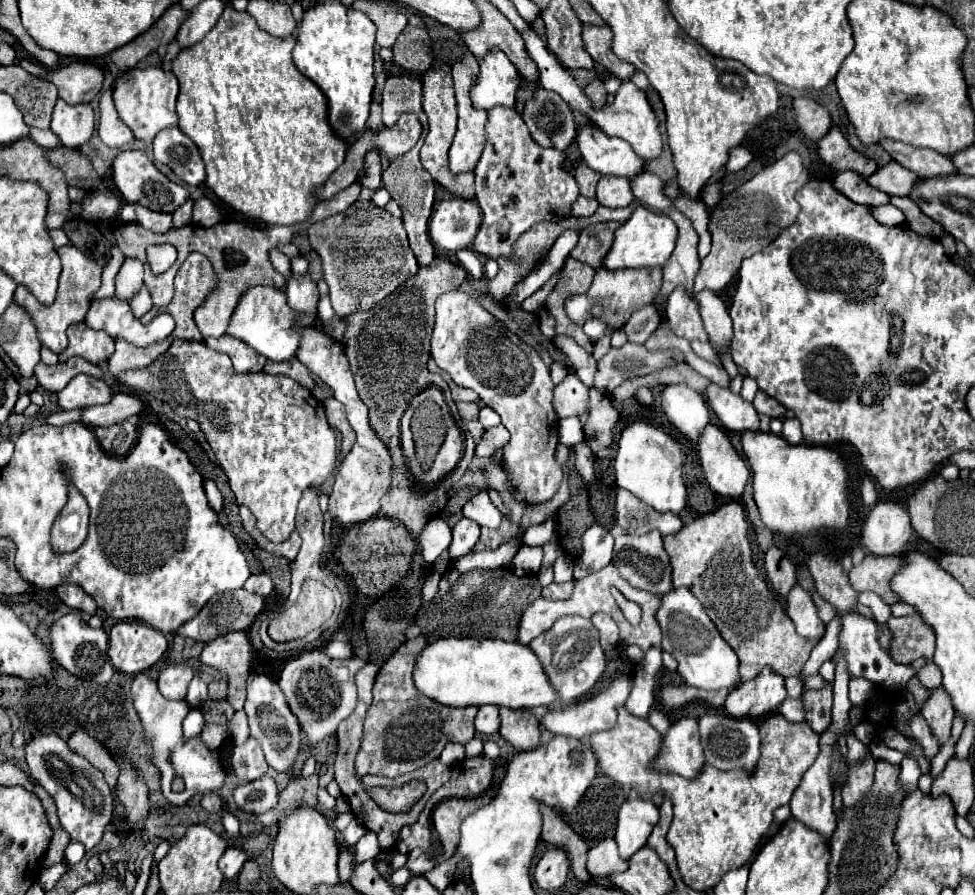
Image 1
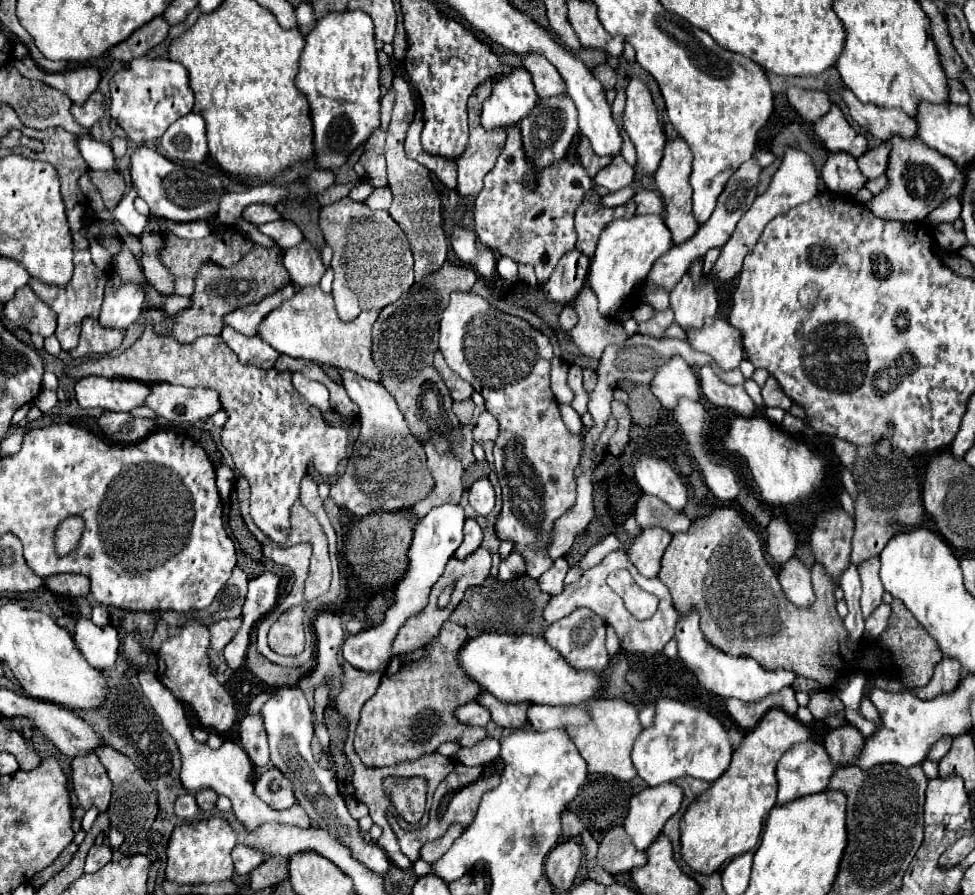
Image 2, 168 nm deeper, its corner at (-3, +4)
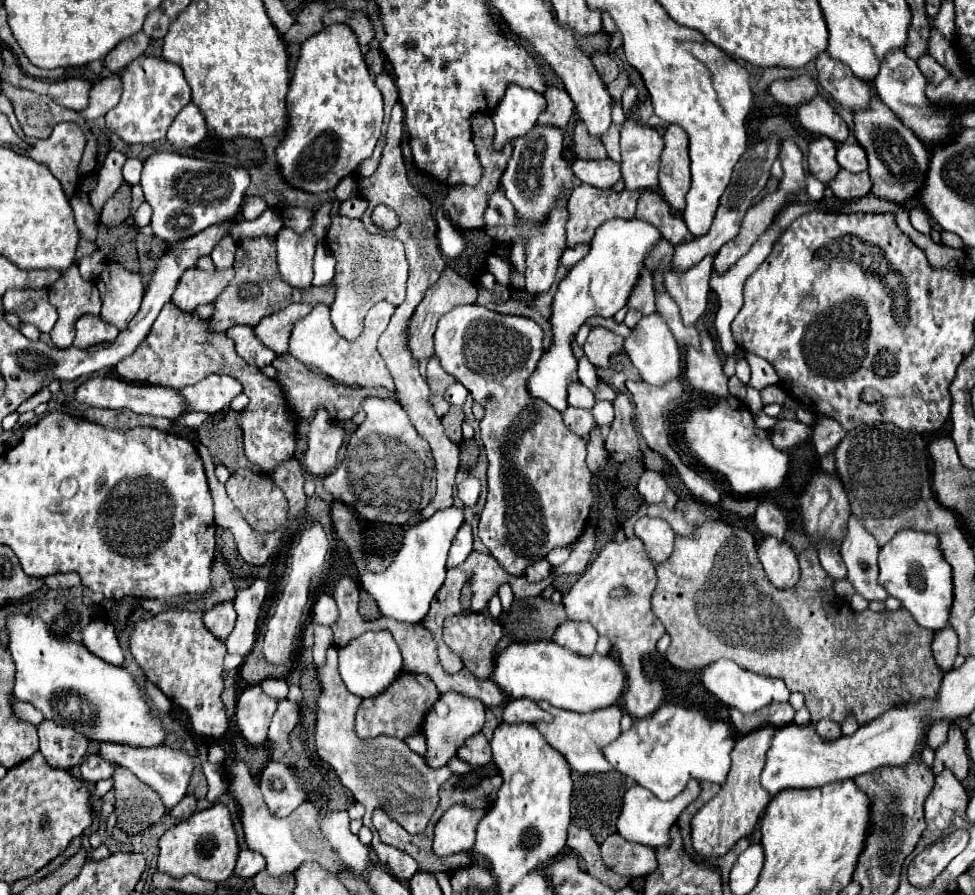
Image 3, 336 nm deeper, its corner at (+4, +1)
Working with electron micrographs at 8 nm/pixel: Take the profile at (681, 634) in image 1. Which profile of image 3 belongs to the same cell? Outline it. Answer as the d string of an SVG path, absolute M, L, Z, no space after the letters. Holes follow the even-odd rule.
M720 659L712 665L708 665L704 671L702 671L702 683L704 687L718 695L718 699L728 705L728 707L736 707L740 709L742 713L754 713L770 703L776 703L776 701L788 701L790 697L790 691L786 687L786 683L782 679L772 679L772 677L760 677L752 671L746 671L742 667L738 667L736 663L728 661L728 659Z

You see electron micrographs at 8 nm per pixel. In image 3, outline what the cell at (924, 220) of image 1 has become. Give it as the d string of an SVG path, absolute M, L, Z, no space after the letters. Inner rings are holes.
M840 169L836 177L826 185L838 199L856 199L868 195L872 189L872 181L868 171L864 173L850 173Z

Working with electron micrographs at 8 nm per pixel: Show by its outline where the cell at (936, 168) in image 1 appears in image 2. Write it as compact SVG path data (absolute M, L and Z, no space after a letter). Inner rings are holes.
M847 88L841 92L841 96L849 106L855 122L881 142L891 142L891 138L895 136L903 140L919 138L917 122L909 116L903 116L903 112L899 112L897 108L875 108L875 104L859 104L859 100L855 100L855 96L847 92Z

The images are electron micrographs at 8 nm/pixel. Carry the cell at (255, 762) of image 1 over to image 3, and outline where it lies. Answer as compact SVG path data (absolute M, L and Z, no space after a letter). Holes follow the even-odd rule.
M260 685L246 687L238 697L236 723L250 745L264 745L278 699L266 695Z

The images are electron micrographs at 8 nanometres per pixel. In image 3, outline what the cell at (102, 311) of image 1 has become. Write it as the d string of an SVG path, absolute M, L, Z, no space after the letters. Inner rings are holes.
M108 263L98 275L96 287L102 295L100 317L120 331L126 329L140 309L140 301L144 295L142 277L130 273L120 263Z

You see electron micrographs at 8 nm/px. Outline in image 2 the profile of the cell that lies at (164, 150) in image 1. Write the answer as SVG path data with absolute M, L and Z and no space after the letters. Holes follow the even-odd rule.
M189 112L187 116L175 120L161 136L161 146L169 158L175 158L179 162L205 162L207 138L203 118L195 112Z

